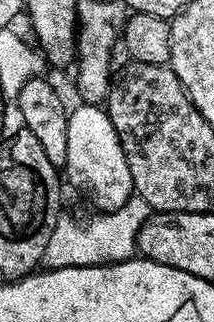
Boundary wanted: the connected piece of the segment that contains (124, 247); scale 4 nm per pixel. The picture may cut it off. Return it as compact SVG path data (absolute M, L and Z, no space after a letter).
M132 197L121 209L113 212L95 213L92 219L82 223L67 213L60 214L49 245L45 245L42 266L47 269L66 267L106 267L108 263L123 263L136 254L139 245L141 225L153 214L144 199Z

